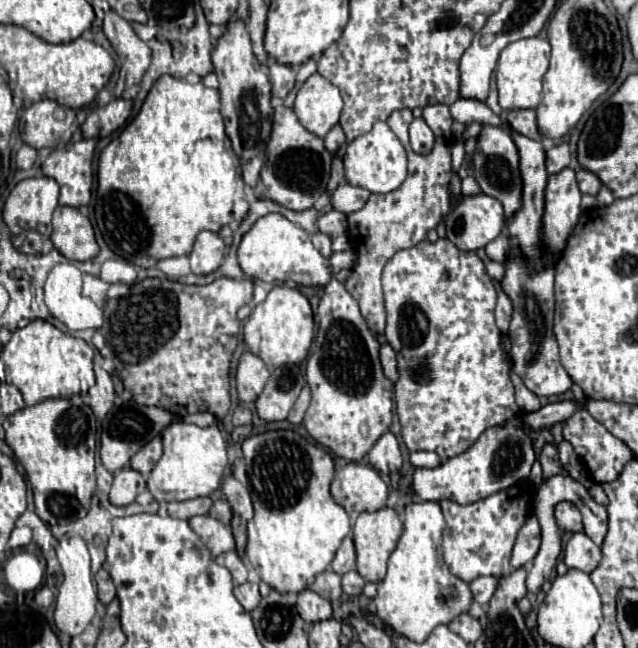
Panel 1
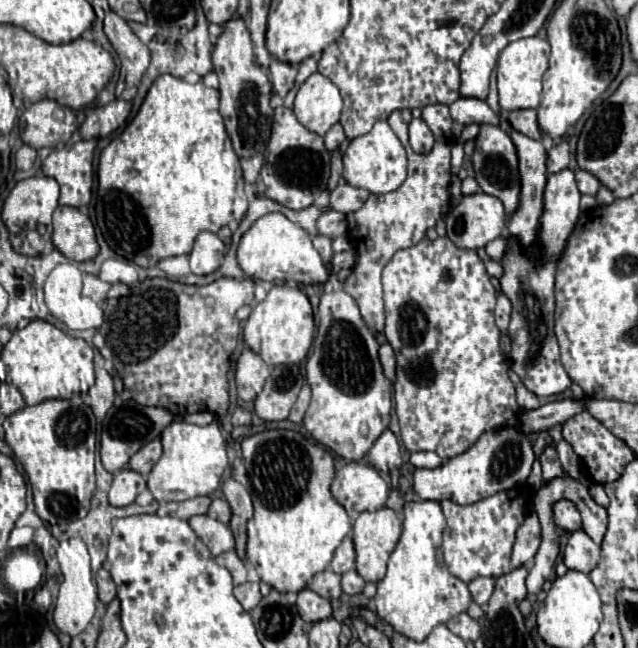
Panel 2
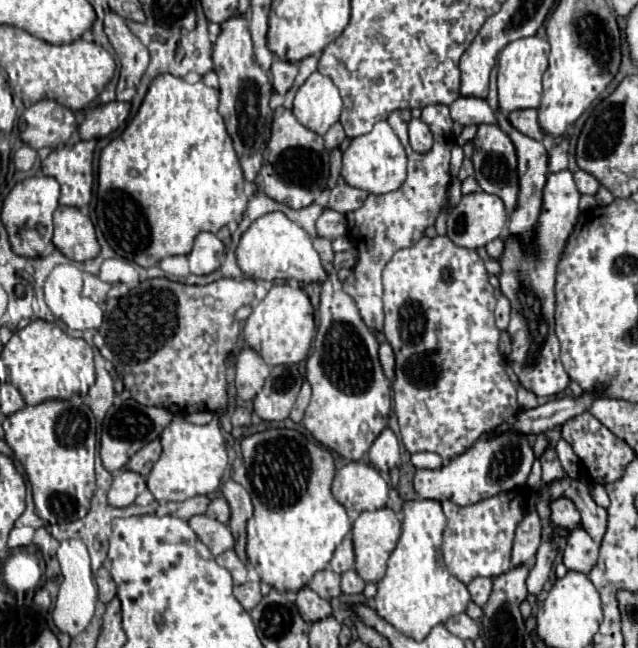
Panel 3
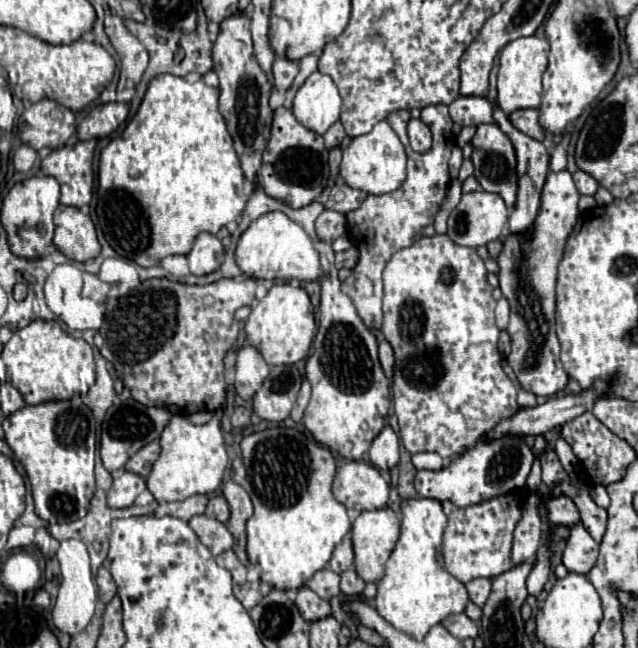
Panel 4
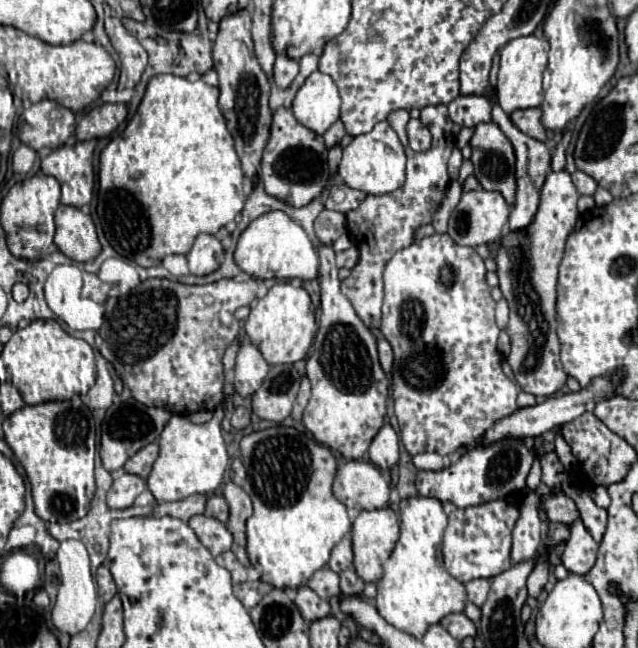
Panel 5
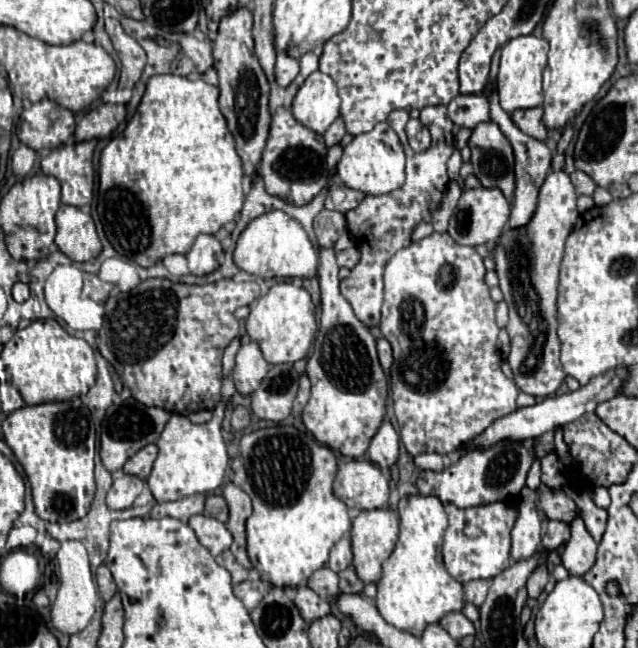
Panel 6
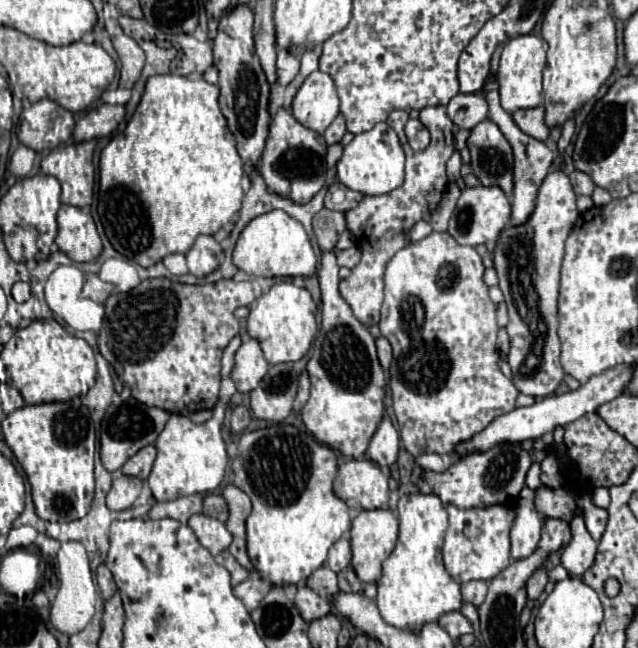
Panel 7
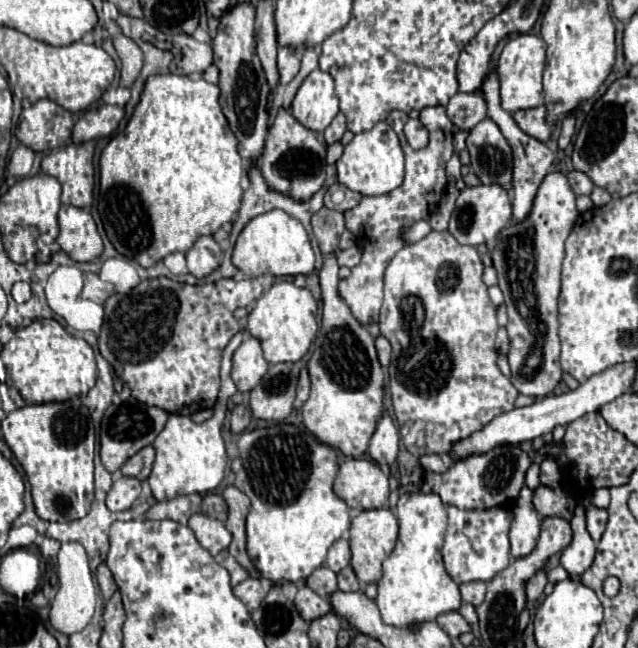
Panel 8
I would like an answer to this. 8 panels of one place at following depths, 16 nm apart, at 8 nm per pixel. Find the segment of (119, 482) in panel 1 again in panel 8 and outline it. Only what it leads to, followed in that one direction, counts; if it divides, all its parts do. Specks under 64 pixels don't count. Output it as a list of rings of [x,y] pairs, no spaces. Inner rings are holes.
[[[122,476],[112,484],[112,488],[110,488],[108,496],[106,496],[106,504],[114,512],[128,510],[128,508],[132,508],[134,500],[140,496],[140,490],[142,490],[140,480],[130,478],[130,476]]]

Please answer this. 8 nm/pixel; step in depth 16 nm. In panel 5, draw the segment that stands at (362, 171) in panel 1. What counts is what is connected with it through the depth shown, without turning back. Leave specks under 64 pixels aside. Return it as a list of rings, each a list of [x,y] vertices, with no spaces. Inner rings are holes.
[[[378,122],[372,132],[352,138],[352,142],[344,148],[338,174],[350,188],[362,190],[366,194],[388,194],[398,190],[406,178],[406,154],[390,124]]]

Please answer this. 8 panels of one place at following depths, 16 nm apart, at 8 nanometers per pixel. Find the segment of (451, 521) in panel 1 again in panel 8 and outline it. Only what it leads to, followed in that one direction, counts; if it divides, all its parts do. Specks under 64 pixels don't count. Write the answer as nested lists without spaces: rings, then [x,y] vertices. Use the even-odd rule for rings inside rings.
[[[448,506],[448,530],[442,546],[446,572],[454,582],[464,584],[472,580],[492,580],[496,572],[502,572],[510,564],[510,524],[512,510],[508,506],[484,508],[484,510],[460,510]]]

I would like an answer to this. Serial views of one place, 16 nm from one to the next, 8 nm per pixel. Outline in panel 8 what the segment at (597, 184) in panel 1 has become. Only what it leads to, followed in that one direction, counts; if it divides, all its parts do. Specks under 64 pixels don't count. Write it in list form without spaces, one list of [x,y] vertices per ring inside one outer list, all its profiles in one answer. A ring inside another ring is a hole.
[[[578,170],[570,172],[570,174],[568,174],[568,180],[570,180],[570,186],[572,186],[572,190],[574,190],[576,194],[590,194],[592,188],[594,188],[592,180],[590,180],[584,172],[578,172]]]

